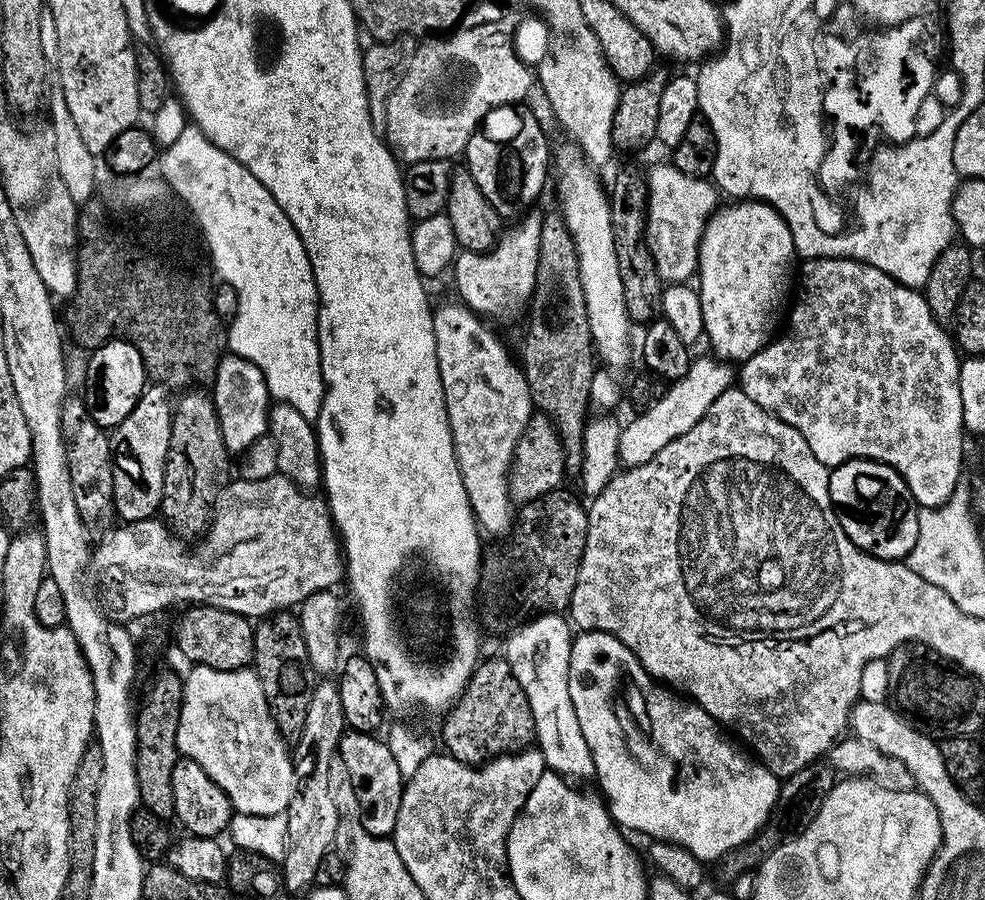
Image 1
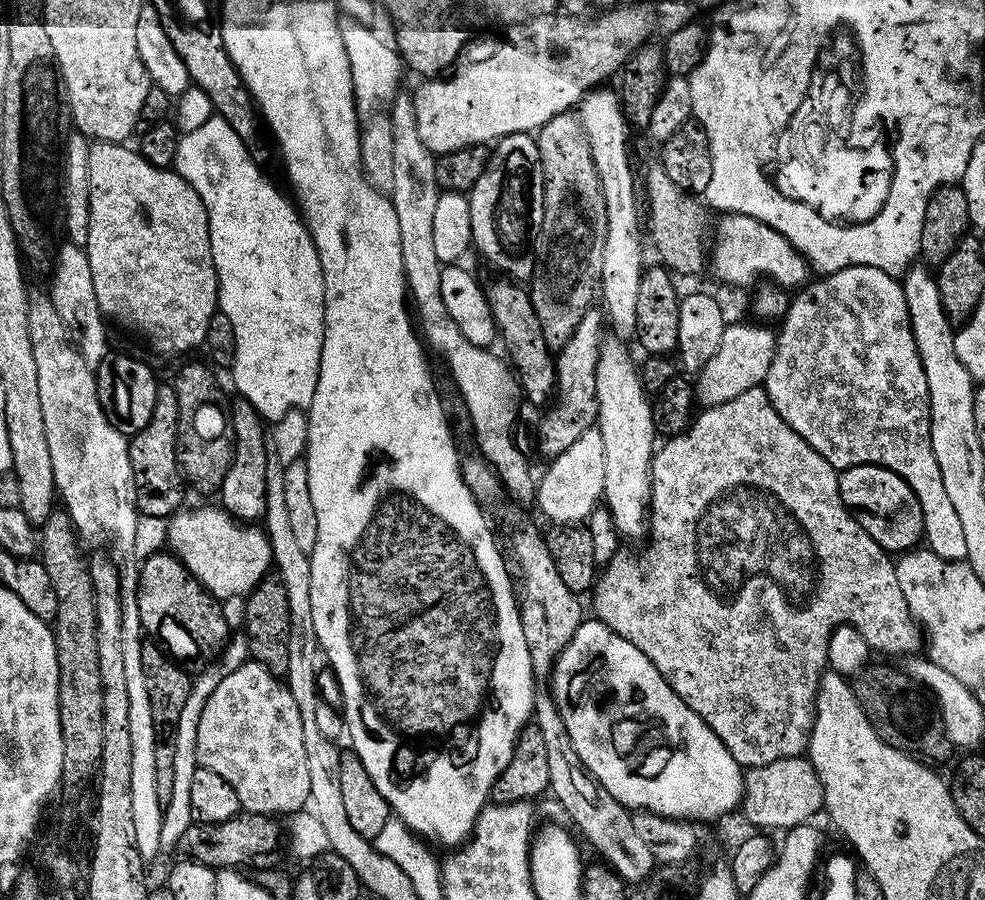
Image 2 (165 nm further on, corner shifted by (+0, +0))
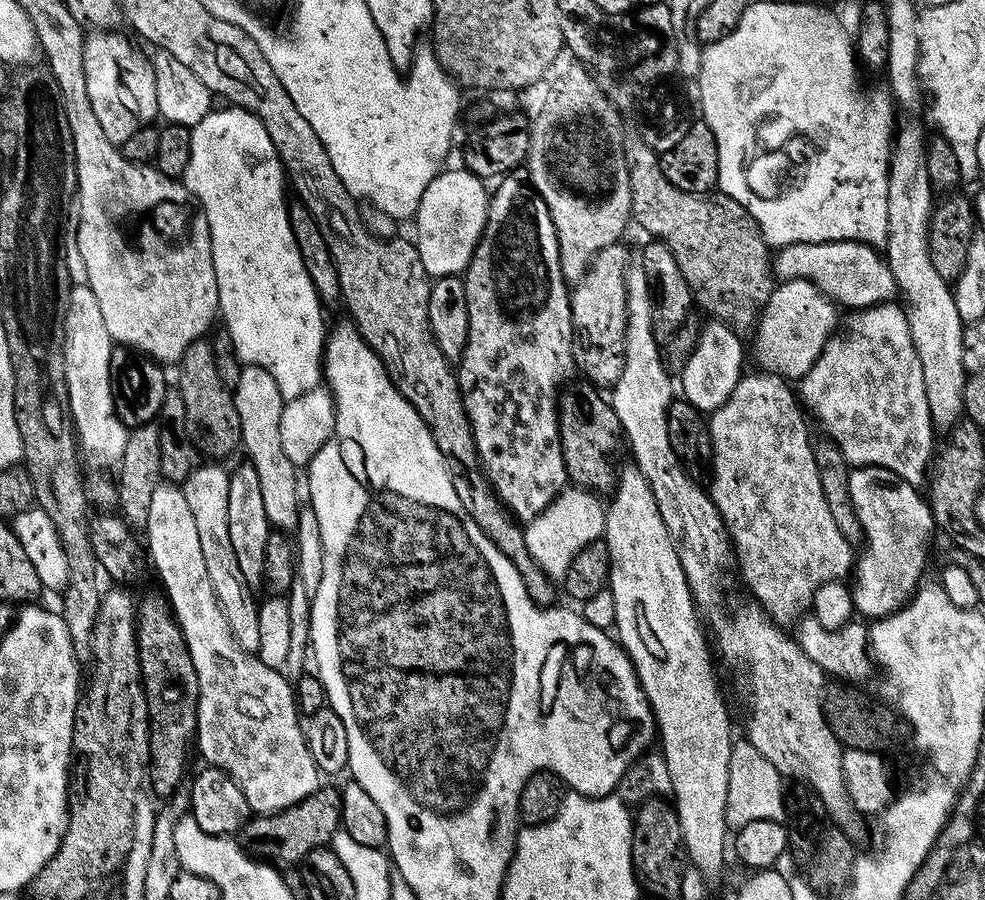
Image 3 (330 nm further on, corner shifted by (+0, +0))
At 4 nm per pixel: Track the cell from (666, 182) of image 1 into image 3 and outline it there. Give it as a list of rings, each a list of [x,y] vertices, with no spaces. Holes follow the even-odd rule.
[[[856,240],[818,242],[817,244],[786,244],[771,257],[770,267],[777,281],[808,280],[815,288],[825,292],[837,305],[845,304],[848,310],[872,308],[875,304],[895,301],[898,296],[896,279],[890,274],[887,259],[871,244],[859,244]]]

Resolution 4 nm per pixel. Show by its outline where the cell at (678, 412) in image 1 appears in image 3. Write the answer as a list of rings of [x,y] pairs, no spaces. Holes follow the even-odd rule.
[[[808,280],[777,283],[751,337],[750,356],[756,359],[755,367],[773,376],[783,376],[789,382],[800,381],[814,362],[818,362],[826,342],[837,331],[836,311],[838,308],[834,301]]]

